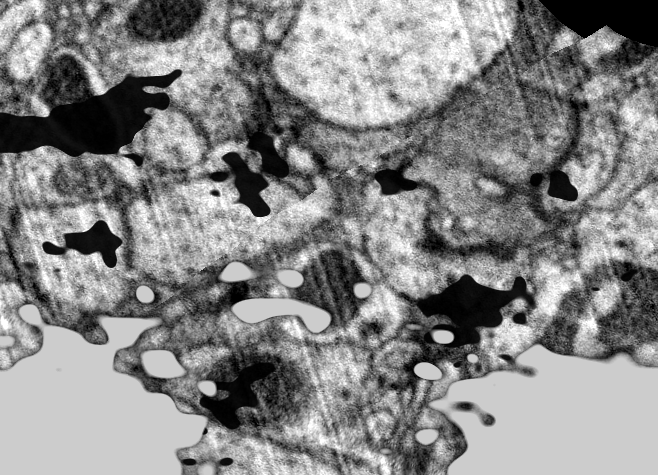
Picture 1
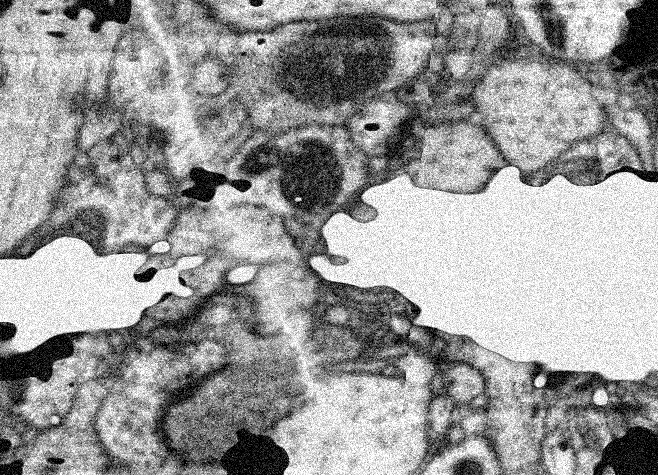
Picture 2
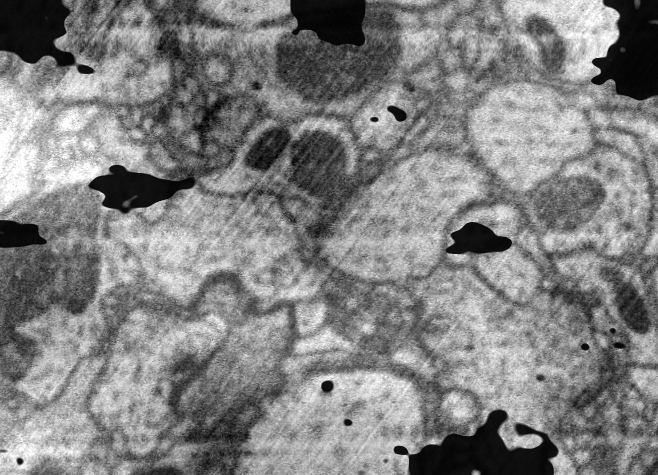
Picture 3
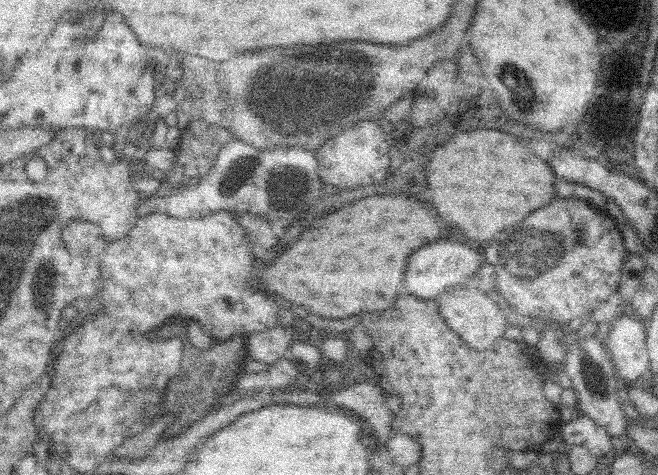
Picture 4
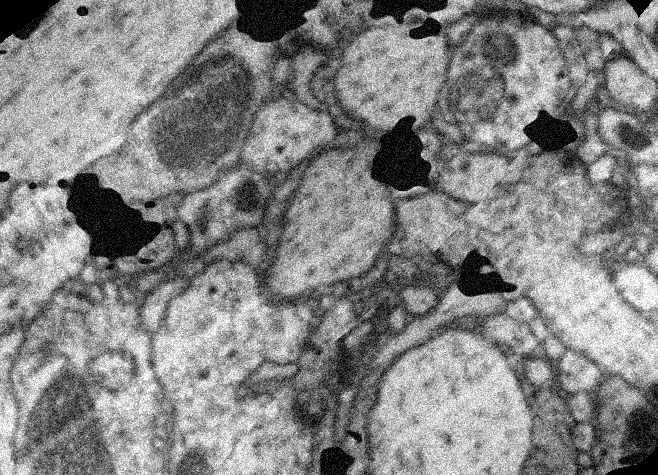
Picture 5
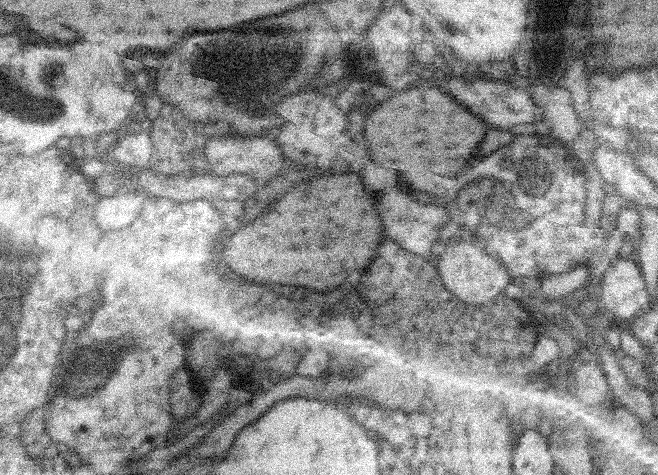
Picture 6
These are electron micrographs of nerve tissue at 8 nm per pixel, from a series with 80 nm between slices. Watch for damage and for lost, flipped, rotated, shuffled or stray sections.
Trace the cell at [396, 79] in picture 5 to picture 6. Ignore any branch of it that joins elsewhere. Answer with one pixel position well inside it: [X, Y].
[422, 134]

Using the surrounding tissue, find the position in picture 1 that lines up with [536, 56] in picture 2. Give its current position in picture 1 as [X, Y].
[63, 312]

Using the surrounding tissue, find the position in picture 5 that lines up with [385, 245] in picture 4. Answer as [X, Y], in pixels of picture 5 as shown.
[363, 183]

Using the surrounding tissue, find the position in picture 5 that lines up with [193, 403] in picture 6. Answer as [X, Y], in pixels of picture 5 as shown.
[316, 419]

